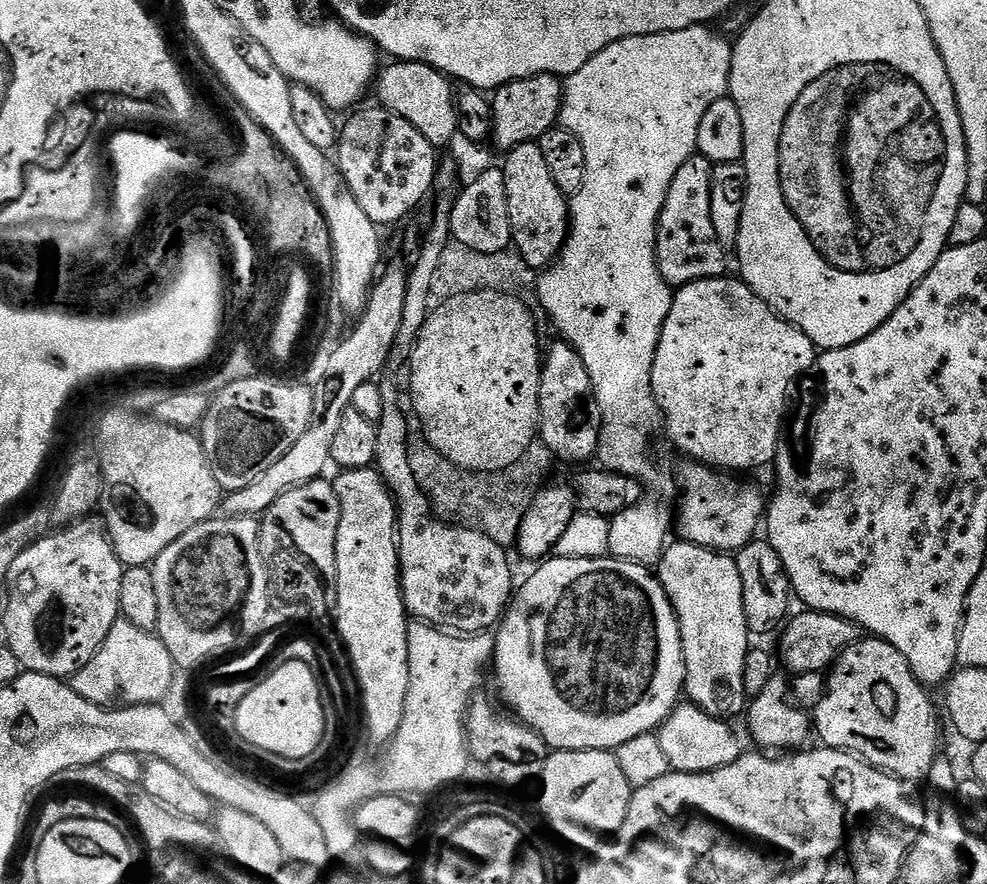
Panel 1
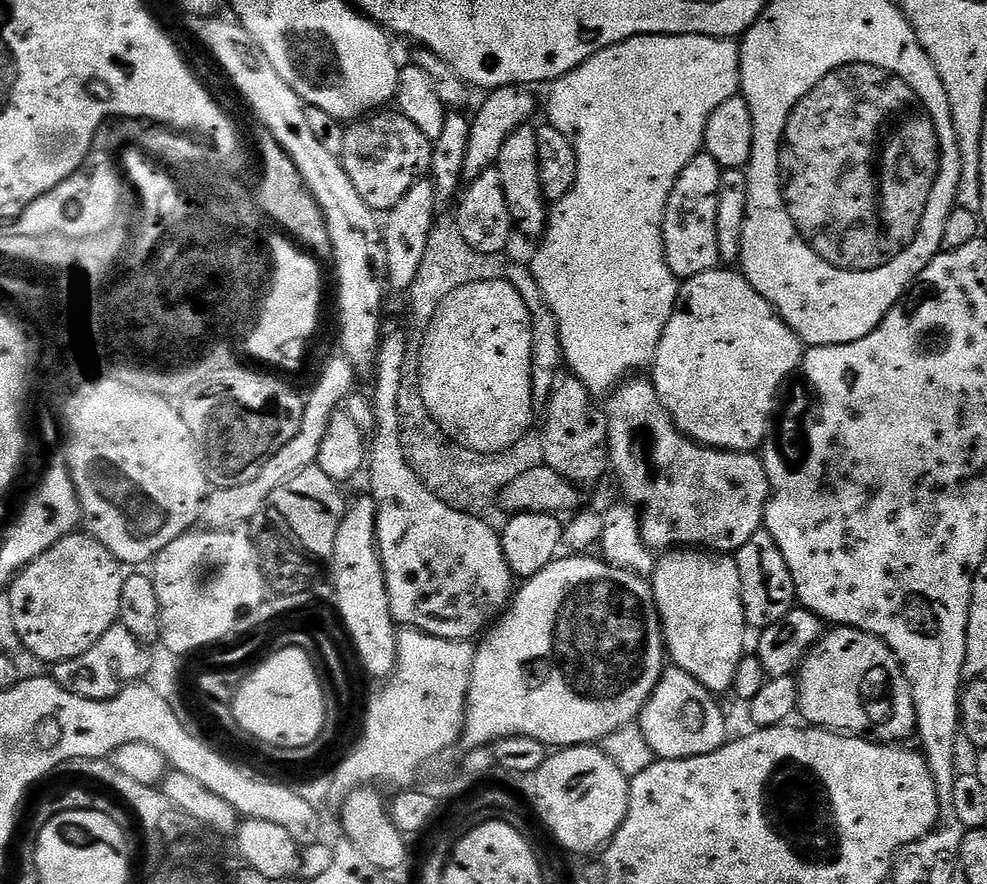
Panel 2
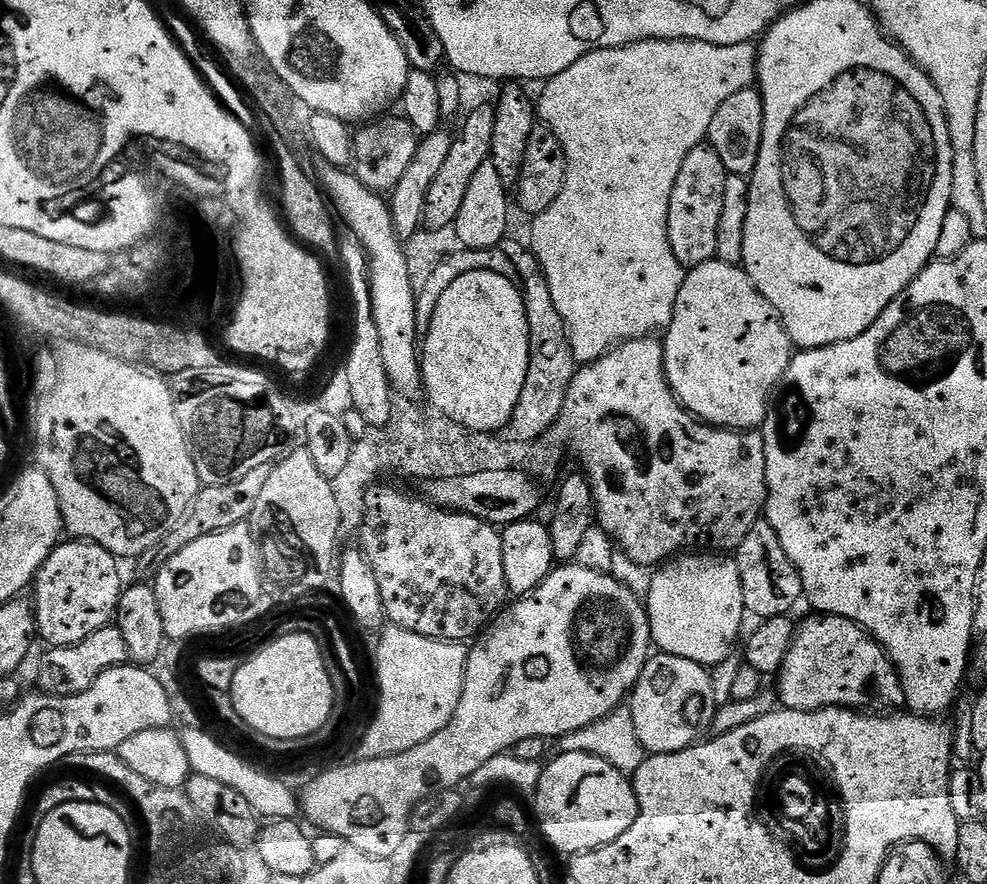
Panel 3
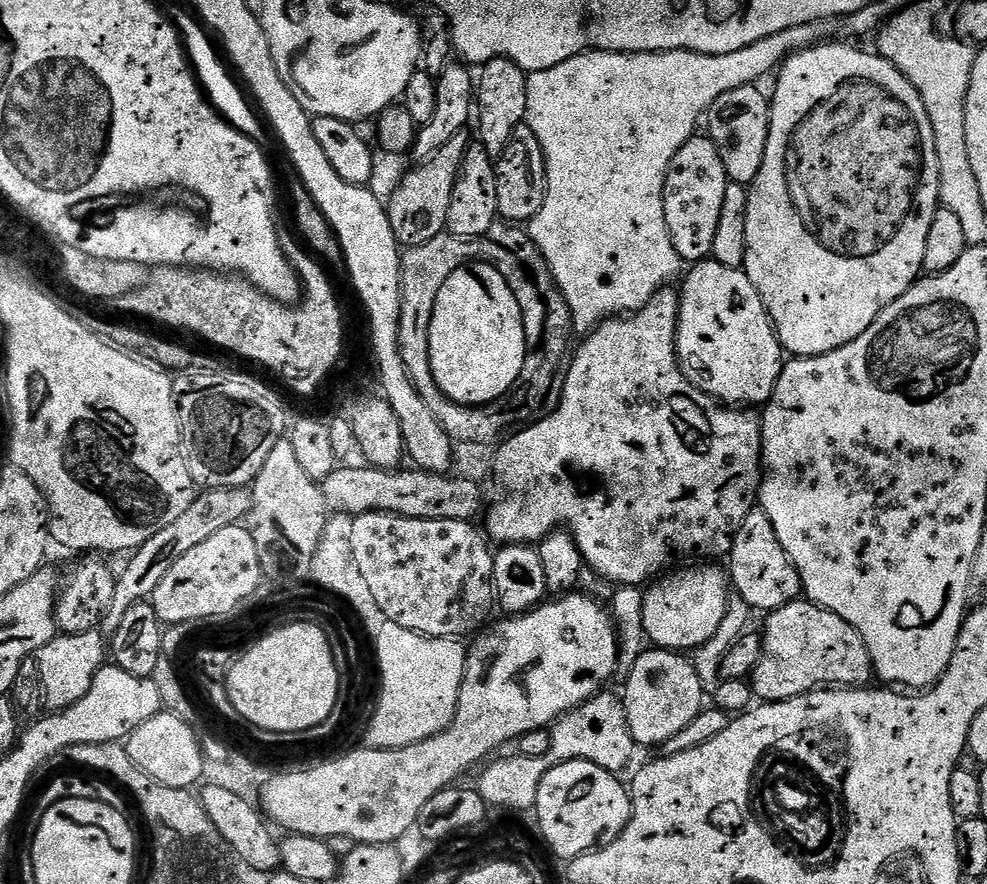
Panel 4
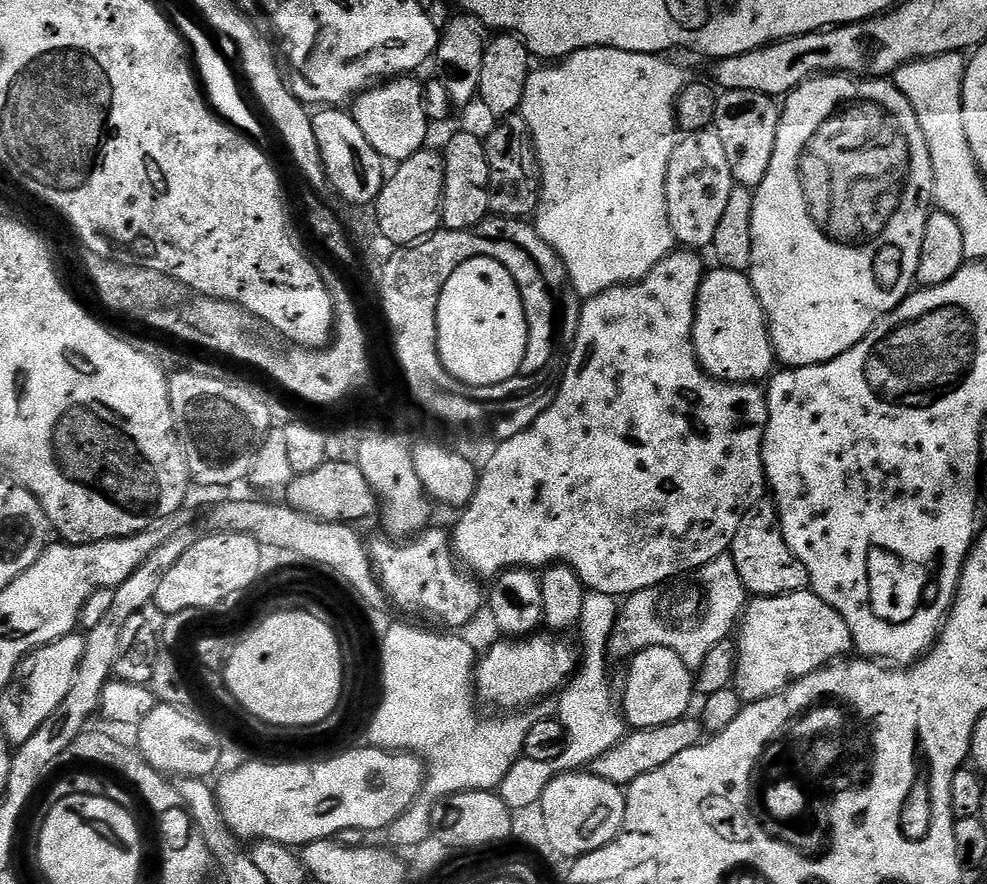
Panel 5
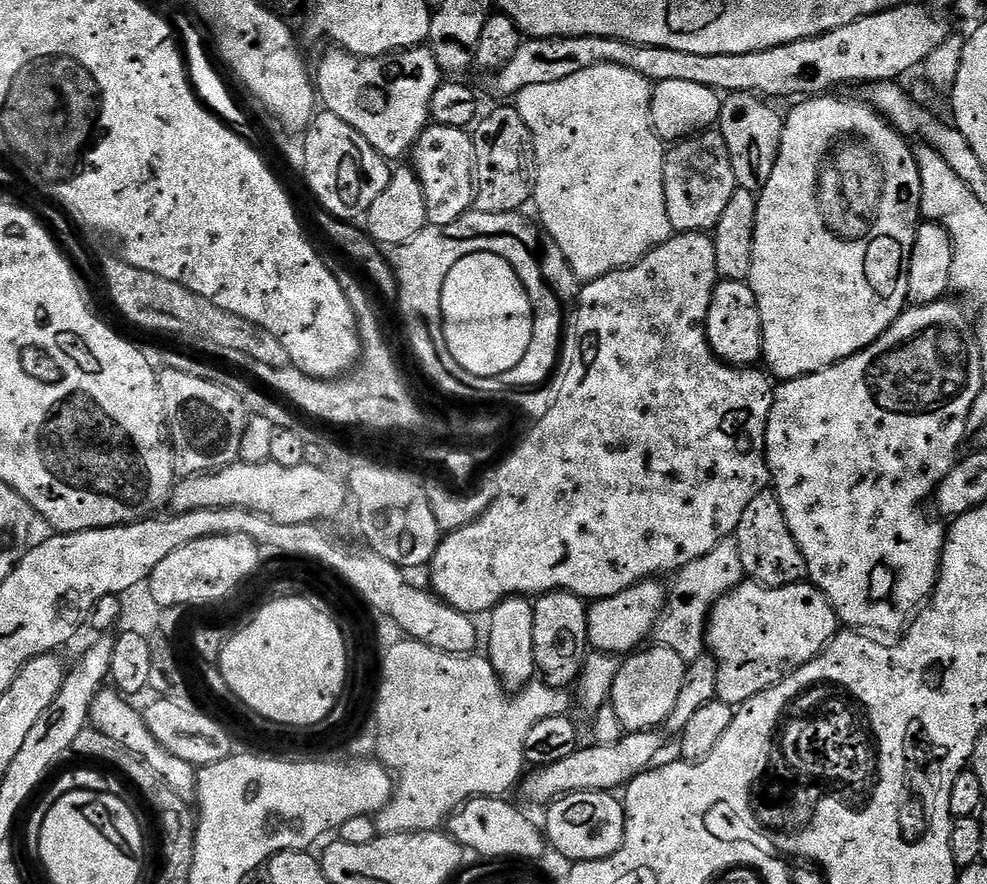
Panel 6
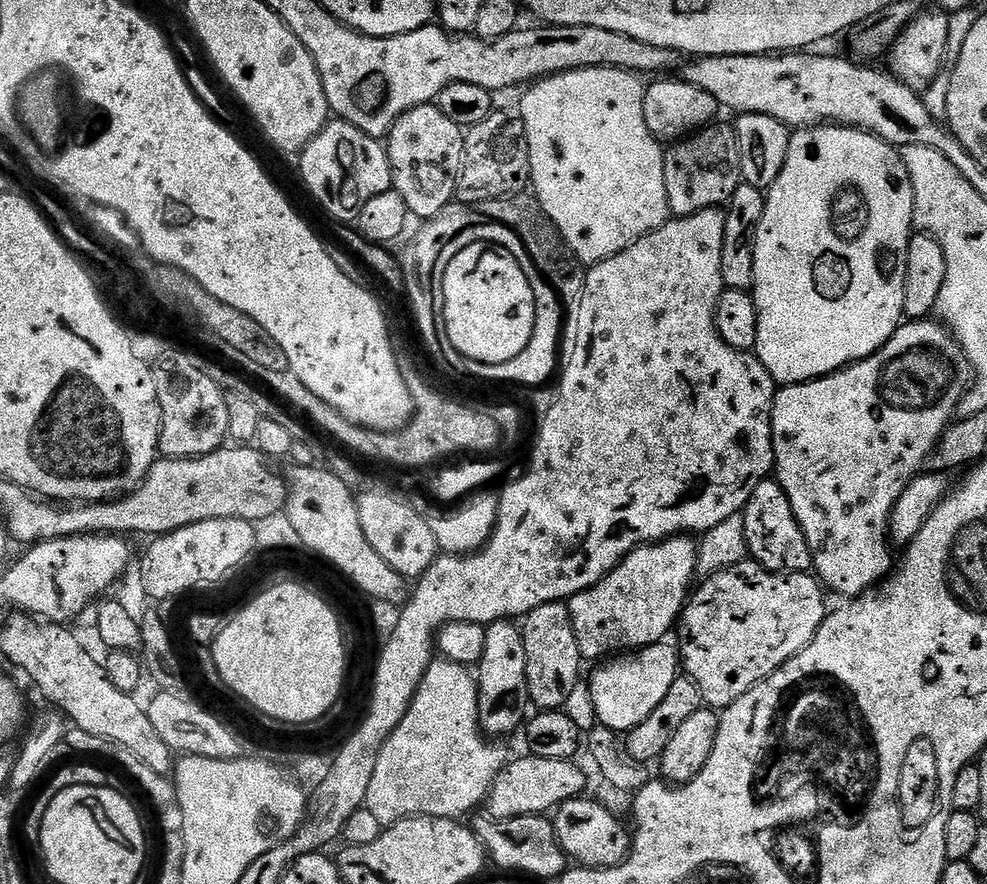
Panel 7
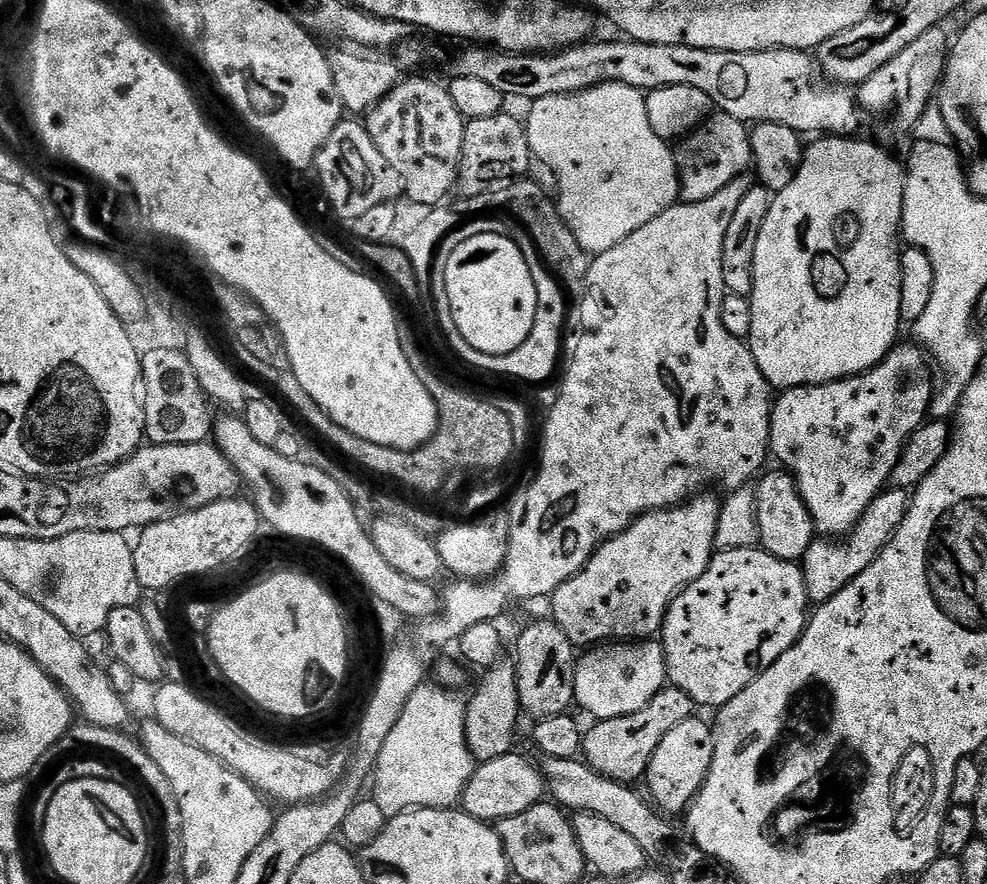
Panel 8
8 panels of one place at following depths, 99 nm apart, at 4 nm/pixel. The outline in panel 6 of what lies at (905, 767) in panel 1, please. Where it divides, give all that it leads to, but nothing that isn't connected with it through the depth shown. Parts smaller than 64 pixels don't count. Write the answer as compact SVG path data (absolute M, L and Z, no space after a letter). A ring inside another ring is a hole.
M755 582L740 584L725 594L708 616L706 648L716 659L716 699L733 706L746 703L750 698L785 680L794 670L806 666L806 662L813 660L836 637L837 631L838 617L832 609L832 603L811 582L777 588L767 588Z

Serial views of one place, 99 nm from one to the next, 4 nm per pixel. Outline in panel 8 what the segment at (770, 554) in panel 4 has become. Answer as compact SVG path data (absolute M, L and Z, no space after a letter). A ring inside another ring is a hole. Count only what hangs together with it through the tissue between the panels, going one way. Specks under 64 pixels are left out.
M765 471L755 485L756 517L758 518L759 547L779 560L803 561L806 550L817 539L816 523L798 490L796 480L787 471Z

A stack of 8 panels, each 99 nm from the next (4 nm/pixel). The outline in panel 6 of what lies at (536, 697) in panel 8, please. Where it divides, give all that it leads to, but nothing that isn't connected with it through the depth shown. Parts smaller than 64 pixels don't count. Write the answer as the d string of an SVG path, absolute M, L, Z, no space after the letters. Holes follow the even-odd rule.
M545 592L535 597L532 609L534 610L534 658L536 671L544 683L555 688L571 689L580 679L584 671L584 657L590 651L588 643L588 610L589 605L583 596L575 596L573 592Z

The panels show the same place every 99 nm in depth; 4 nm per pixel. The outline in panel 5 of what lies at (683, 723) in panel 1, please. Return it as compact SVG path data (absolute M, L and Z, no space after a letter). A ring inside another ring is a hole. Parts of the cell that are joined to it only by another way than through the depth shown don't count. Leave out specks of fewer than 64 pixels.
M662 646L644 648L635 653L627 665L626 694L622 697L622 712L633 729L653 728L666 722L683 720L689 715L694 693L694 672L674 654Z

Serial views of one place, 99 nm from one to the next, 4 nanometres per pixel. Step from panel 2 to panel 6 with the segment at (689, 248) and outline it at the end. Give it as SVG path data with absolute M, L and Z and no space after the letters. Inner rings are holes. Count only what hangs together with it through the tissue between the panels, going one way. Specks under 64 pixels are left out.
M718 130L698 132L687 140L673 143L664 153L666 214L670 214L673 233L711 233L730 198L734 198L737 187L726 138L722 138Z

